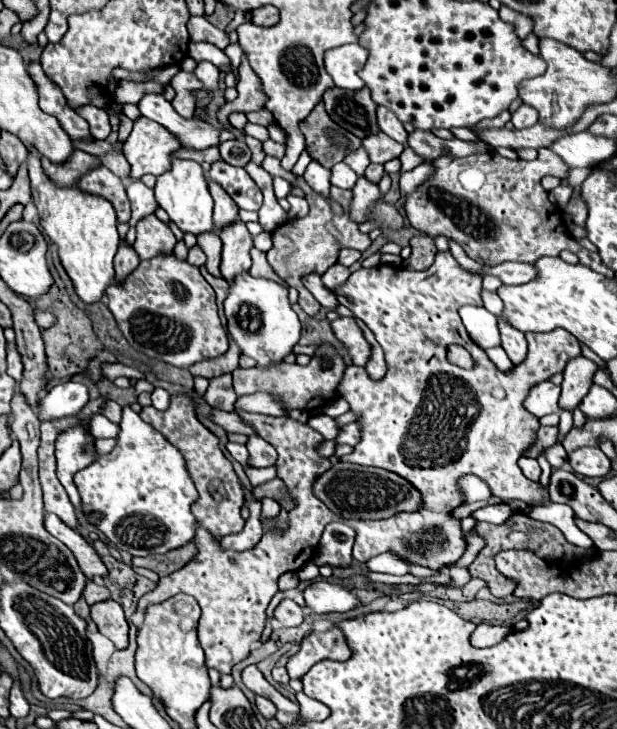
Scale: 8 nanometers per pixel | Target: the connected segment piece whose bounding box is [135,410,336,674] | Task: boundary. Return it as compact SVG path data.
M237 410L237 414L243 418L243 422L247 426L251 426L257 436L265 438L279 454L277 462L275 462L275 468L277 468L277 478L281 478L285 482L285 486L289 488L289 494L295 498L297 506L289 512L289 528L285 530L285 534L265 534L263 540L259 542L259 546L255 546L253 550L245 550L245 552L235 552L235 550L225 550L221 548L219 540L215 540L205 528L197 528L197 534L193 538L193 542L197 544L199 548L199 554L189 562L185 564L181 570L161 578L157 582L157 588L147 592L141 600L139 600L139 606L137 606L137 612L135 612L135 620L137 618L143 618L143 612L147 608L147 604L159 604L179 592L187 592L189 596L193 596L199 606L201 606L201 620L199 620L199 644L201 648L205 650L205 660L207 660L207 666L209 668L217 668L221 674L231 674L231 668L245 660L249 656L249 644L259 640L261 638L261 632L265 628L265 610L267 610L267 604L271 602L271 598L279 592L277 590L277 580L281 574L285 572L297 572L303 564L307 564L313 556L313 550L315 550L315 544L319 542L319 534L323 532L323 528L327 524L336 521L336 514L331 512L315 494L313 494L313 484L315 480L327 472L331 468L331 462L329 458L323 458L317 454L317 446L321 444L321 434L315 432L309 424L303 424L303 422L297 422L293 418L286 416L273 417L263 414L251 414L251 412L245 412L245 410Z

